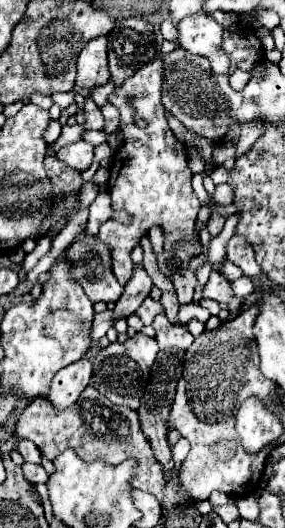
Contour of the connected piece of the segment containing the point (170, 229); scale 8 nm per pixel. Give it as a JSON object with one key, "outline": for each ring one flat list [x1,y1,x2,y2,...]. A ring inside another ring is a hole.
{"outline":[[157,55,149,65,143,65,137,69,121,89,115,89,109,95,109,103,115,105,121,113,119,129,123,131,123,145,113,155,111,165,111,177,109,177,109,195,111,195,111,207,127,209,131,213,131,225,121,225,115,219,109,219,101,225,101,241,111,251,111,267,113,275,125,287,125,281,129,281,133,273,132,249,141,243,141,239,149,233,151,227,161,227,165,237,165,249,173,251,175,245,183,245,185,253,189,257,201,255,203,247,199,243,195,221,199,213,199,199,191,187,193,173,187,167,187,147,171,133,167,119,165,119,165,107,161,105,161,73,163,73,163,61],[129,97,133,99,133,109,129,103],[139,115,147,121,145,129,139,129,133,125,133,117]]}

